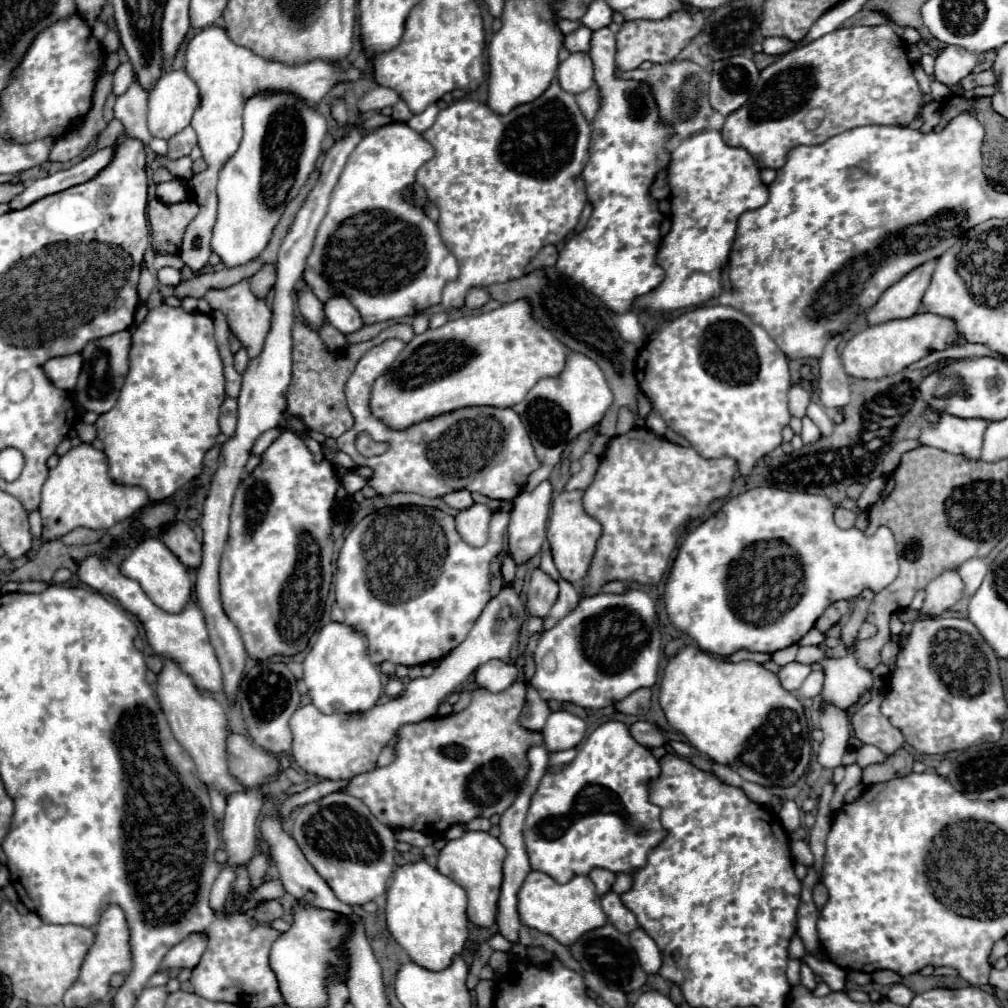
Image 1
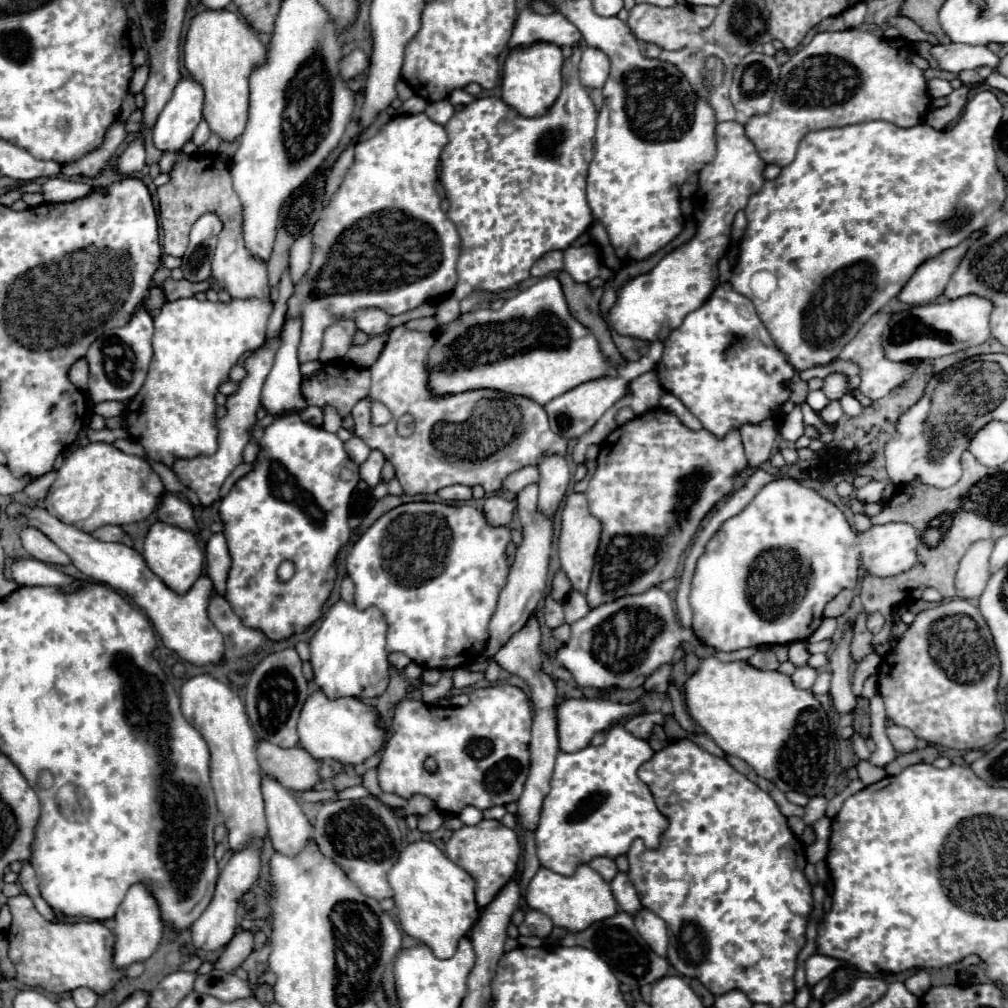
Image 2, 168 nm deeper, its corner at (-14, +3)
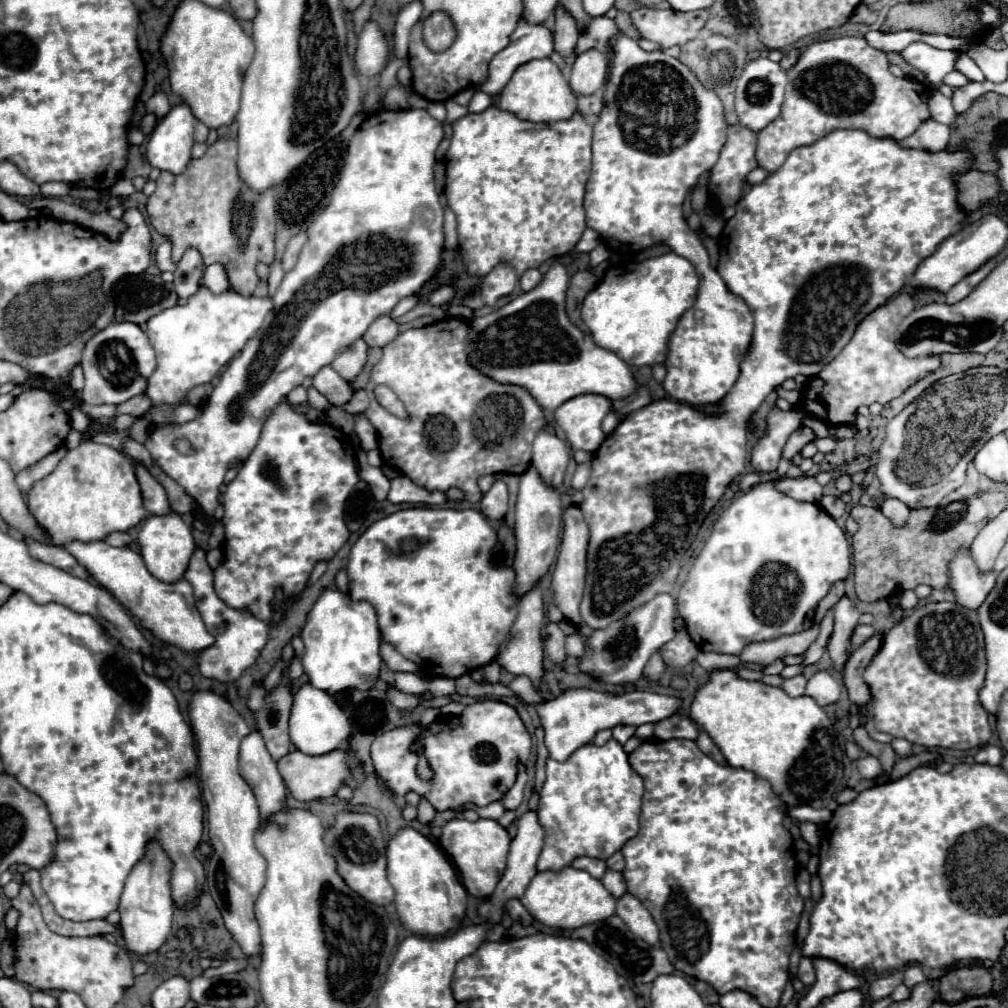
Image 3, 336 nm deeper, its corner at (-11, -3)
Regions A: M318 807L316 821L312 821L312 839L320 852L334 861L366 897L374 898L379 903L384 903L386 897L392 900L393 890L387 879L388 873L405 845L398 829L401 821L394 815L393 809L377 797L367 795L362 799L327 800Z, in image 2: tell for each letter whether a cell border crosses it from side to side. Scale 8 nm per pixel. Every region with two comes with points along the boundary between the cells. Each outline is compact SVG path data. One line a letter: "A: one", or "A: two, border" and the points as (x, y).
A: one

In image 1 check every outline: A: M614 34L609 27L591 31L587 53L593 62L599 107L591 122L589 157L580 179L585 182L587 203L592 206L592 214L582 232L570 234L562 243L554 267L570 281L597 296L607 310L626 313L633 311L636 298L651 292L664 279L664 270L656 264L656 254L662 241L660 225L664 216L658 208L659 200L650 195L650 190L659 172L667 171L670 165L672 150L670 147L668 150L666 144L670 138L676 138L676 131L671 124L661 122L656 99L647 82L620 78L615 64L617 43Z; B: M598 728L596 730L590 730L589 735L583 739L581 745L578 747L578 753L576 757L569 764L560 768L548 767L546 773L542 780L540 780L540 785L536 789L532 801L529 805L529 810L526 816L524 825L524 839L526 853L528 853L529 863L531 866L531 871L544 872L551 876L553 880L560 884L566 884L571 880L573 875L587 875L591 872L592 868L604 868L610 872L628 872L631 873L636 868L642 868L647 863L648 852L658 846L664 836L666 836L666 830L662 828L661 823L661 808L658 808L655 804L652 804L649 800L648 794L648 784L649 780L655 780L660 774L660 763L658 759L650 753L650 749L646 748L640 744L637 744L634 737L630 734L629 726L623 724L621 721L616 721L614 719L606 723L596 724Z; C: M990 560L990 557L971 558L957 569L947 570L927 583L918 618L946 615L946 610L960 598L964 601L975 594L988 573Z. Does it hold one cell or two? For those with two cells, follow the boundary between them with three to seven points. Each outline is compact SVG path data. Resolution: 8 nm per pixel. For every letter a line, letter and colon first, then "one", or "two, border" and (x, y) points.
A: one
B: one
C: two, border (957, 568), (958, 575), (964, 584), (964, 596), (966, 598)

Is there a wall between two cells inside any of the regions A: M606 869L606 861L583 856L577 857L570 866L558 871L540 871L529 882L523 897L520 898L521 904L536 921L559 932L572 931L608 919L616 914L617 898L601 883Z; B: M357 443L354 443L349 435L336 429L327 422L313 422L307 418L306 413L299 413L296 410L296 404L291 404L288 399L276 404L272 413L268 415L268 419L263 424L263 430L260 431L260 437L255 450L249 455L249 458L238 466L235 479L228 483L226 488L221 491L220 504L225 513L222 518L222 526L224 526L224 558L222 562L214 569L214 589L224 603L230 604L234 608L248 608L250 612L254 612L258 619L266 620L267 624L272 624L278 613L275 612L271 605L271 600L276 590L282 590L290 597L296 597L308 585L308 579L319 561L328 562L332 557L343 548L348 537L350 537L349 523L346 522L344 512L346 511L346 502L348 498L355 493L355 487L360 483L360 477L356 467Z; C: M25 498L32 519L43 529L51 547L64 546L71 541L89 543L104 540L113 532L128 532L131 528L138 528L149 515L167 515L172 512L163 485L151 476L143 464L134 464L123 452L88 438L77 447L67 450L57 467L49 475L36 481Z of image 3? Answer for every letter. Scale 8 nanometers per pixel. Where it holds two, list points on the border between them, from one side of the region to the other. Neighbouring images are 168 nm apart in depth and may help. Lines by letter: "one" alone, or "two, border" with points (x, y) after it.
A: two, border (570, 866), (586, 870), (600, 880)
B: one
C: two, border (134, 464), (133, 472), (138, 482), (142, 506), (149, 514)

